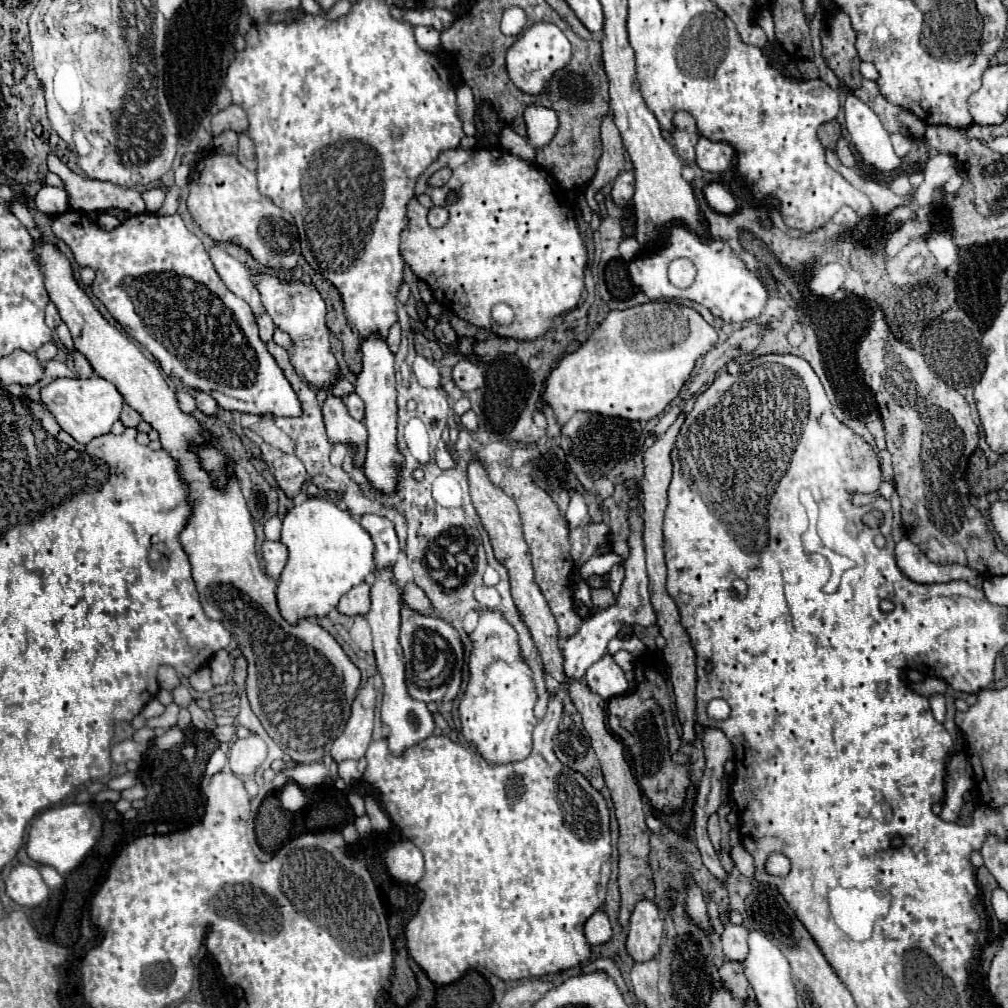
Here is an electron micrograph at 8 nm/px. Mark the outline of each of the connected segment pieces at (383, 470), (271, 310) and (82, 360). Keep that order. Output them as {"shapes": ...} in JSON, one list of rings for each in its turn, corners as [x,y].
{"shapes":[[[[370,333],[362,339],[362,373],[358,375],[358,383],[354,389],[366,403],[366,425],[368,425],[368,453],[364,461],[366,477],[370,483],[390,493],[396,489],[398,481],[398,465],[404,461],[400,451],[396,449],[396,379],[394,379],[394,353],[390,351],[388,341],[378,333]]],[[[246,265],[246,269],[250,271],[252,283],[258,287],[266,313],[272,317],[274,325],[278,329],[286,331],[294,341],[294,347],[290,349],[290,357],[292,357],[292,365],[294,365],[296,373],[300,377],[304,377],[308,383],[328,389],[336,381],[338,363],[330,351],[328,327],[326,327],[326,319],[324,319],[326,303],[320,297],[320,293],[312,285],[306,285],[304,281],[288,283],[288,281],[282,281],[274,273],[260,273],[260,271],[250,269],[248,265]]],[[[74,353],[74,371],[80,379],[88,379],[88,377],[94,375],[94,369],[92,369],[90,361],[82,353]]]]}

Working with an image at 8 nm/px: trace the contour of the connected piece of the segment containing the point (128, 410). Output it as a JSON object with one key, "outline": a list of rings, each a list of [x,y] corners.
{"outline":[[[124,405],[124,407],[122,407],[120,421],[122,421],[122,425],[124,425],[124,427],[136,427],[136,425],[142,421],[142,417],[140,417],[132,407]]]}

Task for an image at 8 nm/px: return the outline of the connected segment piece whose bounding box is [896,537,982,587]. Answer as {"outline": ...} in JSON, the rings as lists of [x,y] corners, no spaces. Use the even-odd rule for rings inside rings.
{"outline":[[[904,537],[896,543],[896,563],[902,573],[906,573],[916,583],[946,583],[952,579],[964,579],[970,585],[980,587],[982,577],[966,565],[938,565],[926,559],[926,555]]]}

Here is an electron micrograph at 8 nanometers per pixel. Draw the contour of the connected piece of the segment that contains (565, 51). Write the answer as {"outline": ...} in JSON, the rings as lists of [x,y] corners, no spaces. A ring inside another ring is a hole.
{"outline":[[[540,21],[530,25],[522,35],[518,35],[514,45],[506,53],[506,67],[508,67],[510,81],[520,91],[528,95],[542,95],[548,91],[550,81],[554,79],[554,73],[566,67],[570,59],[572,59],[572,45],[566,39],[566,35],[554,23]]]}

